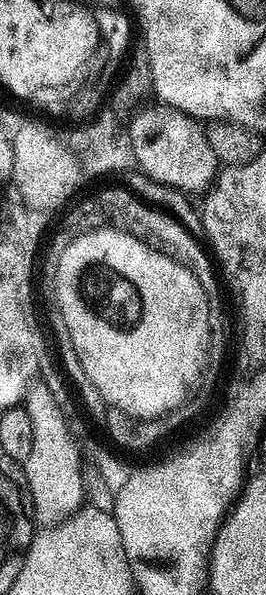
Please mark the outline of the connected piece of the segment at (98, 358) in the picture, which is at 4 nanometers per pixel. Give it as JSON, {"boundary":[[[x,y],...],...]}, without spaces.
{"boundary":[[[111,228],[90,230],[88,234],[74,239],[62,251],[62,259],[59,260],[58,299],[64,304],[66,327],[72,332],[74,351],[84,365],[83,370],[87,372],[89,379],[95,382],[97,390],[104,390],[104,397],[109,398],[115,405],[124,405],[124,409],[129,409],[132,413],[160,413],[160,409],[168,409],[168,405],[176,405],[176,401],[184,397],[184,385],[188,385],[188,381],[196,377],[196,365],[200,365],[200,353],[204,353],[204,324],[206,322],[204,315],[208,312],[206,297],[206,292],[200,286],[195,274],[180,265],[175,258],[153,247],[147,240],[120,230]]]}

